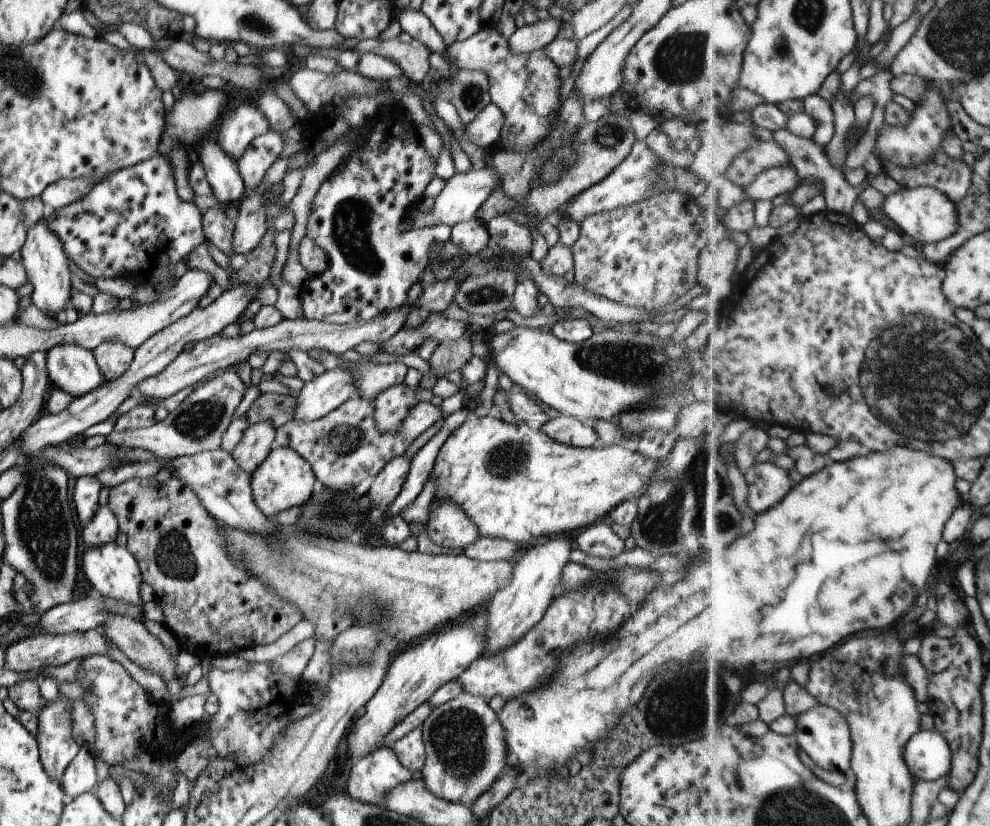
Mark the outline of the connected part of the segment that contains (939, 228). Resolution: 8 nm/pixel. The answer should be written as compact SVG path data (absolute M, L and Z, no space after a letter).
M934 186L922 188L902 187L885 196L883 209L879 210L892 219L903 232L918 242L940 242L954 236L960 230L959 207L948 194Z

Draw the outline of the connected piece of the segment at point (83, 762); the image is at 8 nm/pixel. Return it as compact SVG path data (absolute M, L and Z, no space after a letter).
M80 746L80 750L68 765L60 782L66 798L76 798L82 793L93 792L98 782L96 759L92 749Z

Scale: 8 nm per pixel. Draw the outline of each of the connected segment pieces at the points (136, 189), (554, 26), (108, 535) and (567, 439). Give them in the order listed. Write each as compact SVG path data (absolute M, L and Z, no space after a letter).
M159 154L149 160L146 160L145 162L140 162L135 166L122 168L117 172L106 175L105 178L99 179L98 182L94 184L94 188L92 188L92 190L90 190L84 198L80 198L80 200L76 200L76 202L72 202L72 204L68 204L68 206L64 206L64 208L60 208L60 210L48 211L44 220L47 222L48 228L50 228L50 230L52 230L52 232L60 238L60 242L62 246L64 246L64 254L66 254L66 258L76 263L76 265L78 265L78 267L80 267L80 269L82 269L85 273L94 278L118 278L118 280L128 278L131 282L135 282L137 288L132 294L130 294L130 298L134 300L133 306L137 307L148 306L148 304L156 302L156 300L158 300L164 292L168 292L168 290L170 290L169 283L177 280L177 278L171 274L171 269L180 260L186 261L190 254L192 254L192 250L196 250L200 244L205 242L201 222L202 216L203 215L200 214L200 209L196 206L196 204L194 204L194 202L184 202L184 200L178 196L173 167L166 155Z
M556 18L538 20L517 28L516 33L509 39L512 54L529 54L534 50L544 49L558 36L563 21Z
M100 506L94 518L91 518L88 524L82 525L82 538L86 550L115 542L118 532L118 521L112 511L108 506Z
M557 414L557 417L544 423L539 430L556 442L575 447L591 447L598 434L591 422L579 420L568 414Z

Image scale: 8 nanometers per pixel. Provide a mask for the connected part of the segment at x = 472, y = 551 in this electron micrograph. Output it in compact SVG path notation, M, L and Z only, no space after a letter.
M478 538L461 552L472 560L508 560L518 552L518 544L502 538Z

